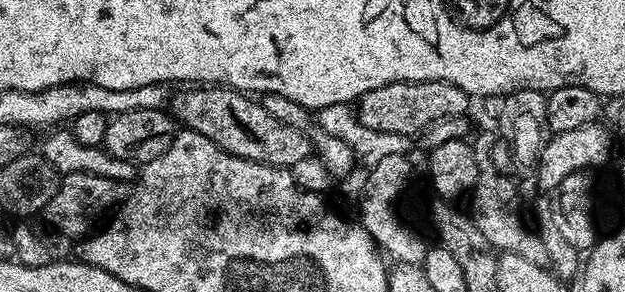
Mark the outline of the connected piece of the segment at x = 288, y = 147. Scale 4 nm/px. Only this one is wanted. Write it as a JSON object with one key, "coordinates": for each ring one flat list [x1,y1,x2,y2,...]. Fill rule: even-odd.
{"coordinates":[[196,85,191,89,177,91,180,92,170,99,170,111,177,124,189,131,202,133,202,137,210,137,214,145,218,145,234,157,265,163,271,167,291,169,297,161,309,158,313,154,307,134,290,125,282,125,282,121,270,117,263,102,256,100,255,103,252,100,255,98,251,94,219,85]]}

